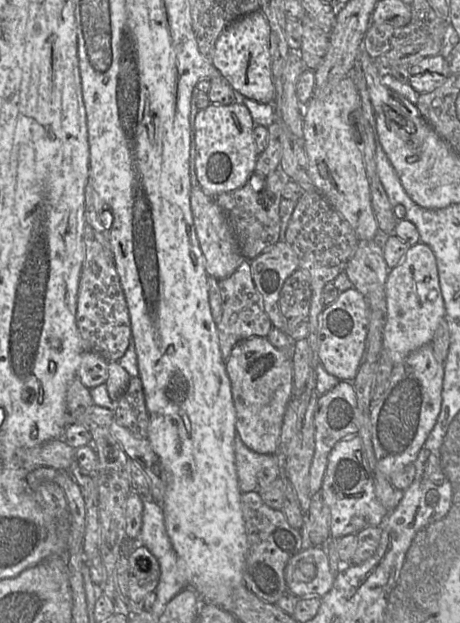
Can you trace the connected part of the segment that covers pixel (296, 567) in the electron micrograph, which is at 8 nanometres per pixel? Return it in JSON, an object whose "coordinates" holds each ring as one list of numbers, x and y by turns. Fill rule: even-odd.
{"coordinates":[[309,546,290,558,284,576,288,591,296,597,322,598,334,584,335,571,324,547]]}

